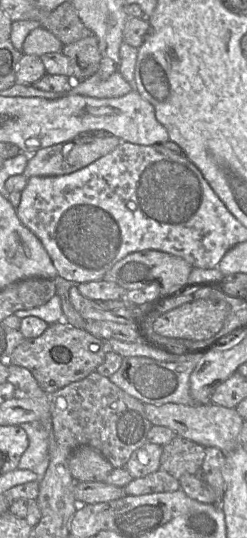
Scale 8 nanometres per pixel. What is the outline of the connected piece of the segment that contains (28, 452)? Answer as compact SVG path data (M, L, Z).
M38 422L23 423L19 426L28 436L28 447L22 454L17 468L32 470L48 458L49 432Z

